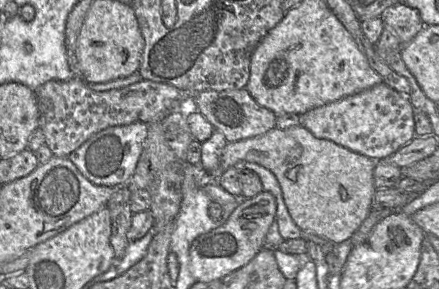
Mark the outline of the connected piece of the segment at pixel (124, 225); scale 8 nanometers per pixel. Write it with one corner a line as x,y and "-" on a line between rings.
129,183
113,188
116,188
116,191
107,203
112,223
111,245
114,249
115,259
121,260
130,244
127,232
131,227
133,216
130,210
131,192

